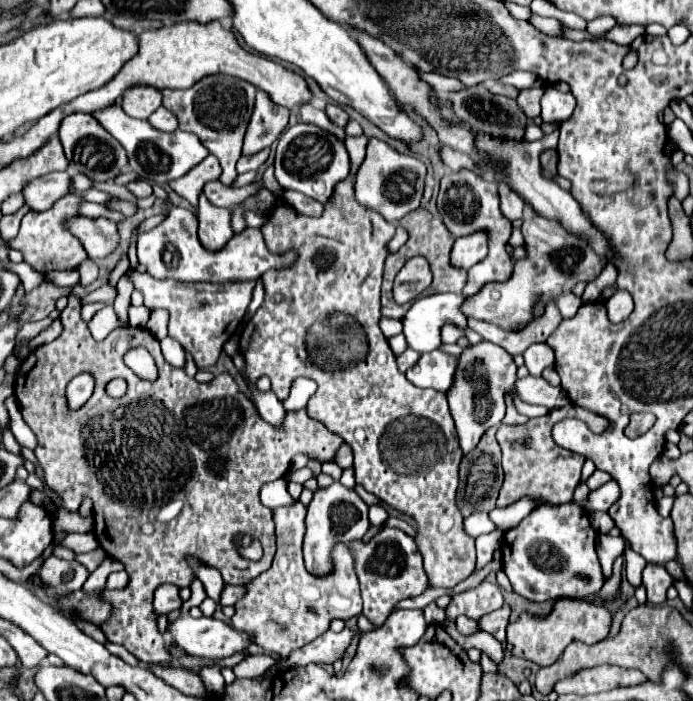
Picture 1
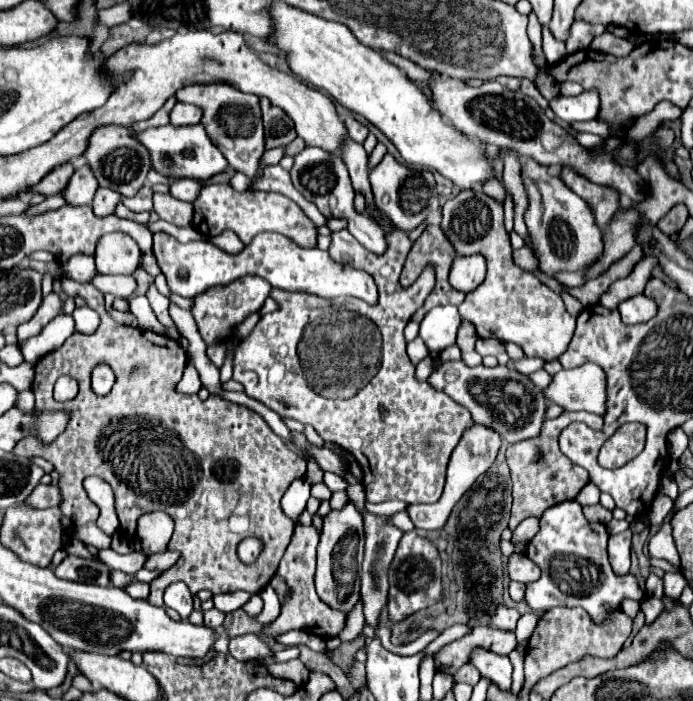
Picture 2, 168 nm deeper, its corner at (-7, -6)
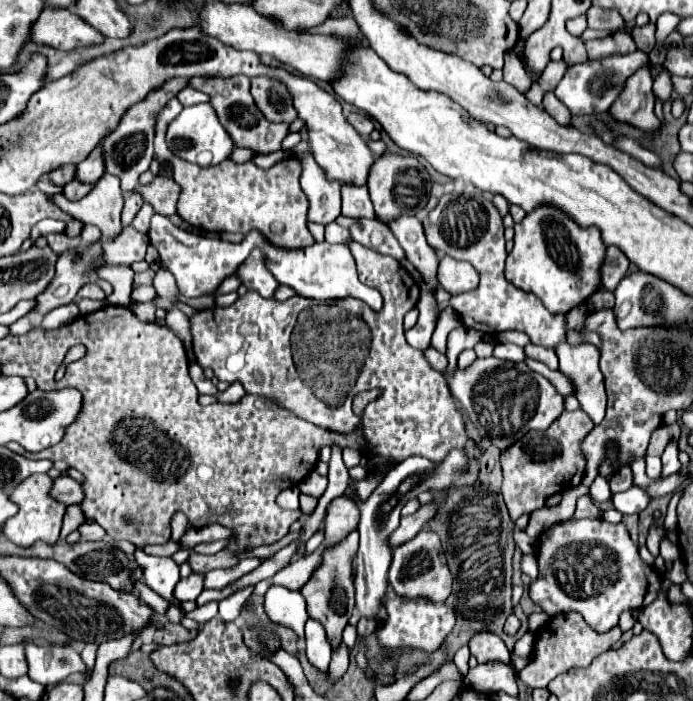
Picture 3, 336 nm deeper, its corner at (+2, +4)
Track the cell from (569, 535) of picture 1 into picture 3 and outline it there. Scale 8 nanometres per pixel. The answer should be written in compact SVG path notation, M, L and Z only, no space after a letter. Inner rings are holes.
M567 520L545 530L539 540L539 578L529 592L533 602L549 616L579 612L593 630L607 632L619 624L621 612L641 610L655 602L661 592L659 574L641 560L639 546L631 540L623 522Z

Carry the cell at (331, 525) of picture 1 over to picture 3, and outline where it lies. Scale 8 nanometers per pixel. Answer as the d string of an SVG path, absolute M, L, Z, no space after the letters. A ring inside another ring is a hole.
M351 532L341 544L327 550L323 554L323 564L315 570L313 578L301 590L307 602L309 618L319 620L319 624L325 628L331 650L337 650L337 646L341 644L343 628L347 626L347 620L355 608L355 590L351 582L351 570L353 570L353 558L357 554L357 546L359 546L359 534Z

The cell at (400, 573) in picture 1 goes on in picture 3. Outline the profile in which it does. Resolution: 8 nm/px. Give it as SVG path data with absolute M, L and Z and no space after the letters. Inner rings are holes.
M421 530L413 540L405 542L403 546L397 546L393 550L393 560L389 568L389 584L393 586L395 594L405 598L417 598L423 596L431 602L445 602L453 590L453 578L447 566L447 558L441 550L439 536L429 530Z

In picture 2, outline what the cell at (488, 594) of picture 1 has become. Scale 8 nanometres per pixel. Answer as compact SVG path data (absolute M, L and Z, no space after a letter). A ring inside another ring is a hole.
M498 604L490 616L490 626L502 628L502 630L514 630L520 614L516 608L508 608L504 604Z

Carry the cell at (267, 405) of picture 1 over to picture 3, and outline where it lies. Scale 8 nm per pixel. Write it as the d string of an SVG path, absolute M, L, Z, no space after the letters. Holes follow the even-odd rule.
M455 448L447 458L439 464L429 462L423 456L409 456L403 462L399 462L387 476L385 480L375 488L375 492L365 500L357 502L357 508L361 512L361 522L359 522L359 552L357 552L357 578L355 578L355 600L357 600L357 610L361 616L369 618L373 616L381 606L381 600L387 590L387 570L391 562L391 548L387 546L389 534L399 526L399 516L401 516L401 506L417 498L421 492L449 492L457 488L465 488L475 484L479 478L479 460L469 458L465 448Z

